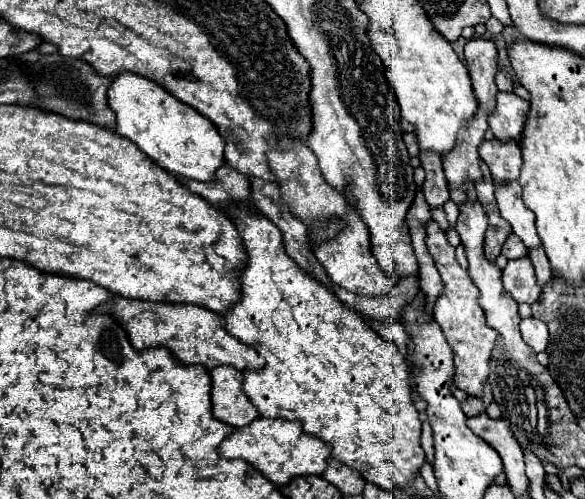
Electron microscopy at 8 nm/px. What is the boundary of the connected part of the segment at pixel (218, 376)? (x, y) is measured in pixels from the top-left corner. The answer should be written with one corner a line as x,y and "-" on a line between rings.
220,365
210,371
212,379
212,415
232,427
250,425
258,411
242,391
242,373
232,365

